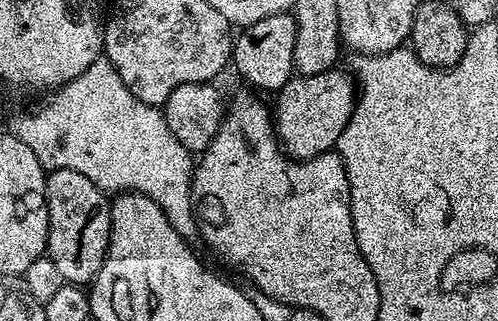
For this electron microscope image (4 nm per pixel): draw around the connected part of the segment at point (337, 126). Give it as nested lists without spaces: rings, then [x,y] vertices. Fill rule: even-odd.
[[[334,67],[325,73],[292,76],[292,79],[276,92],[273,122],[280,146],[290,158],[311,159],[313,156],[323,155],[324,152],[332,150],[338,144],[345,125],[349,125],[351,115],[355,112],[357,83],[346,70],[345,72],[339,70]]]

